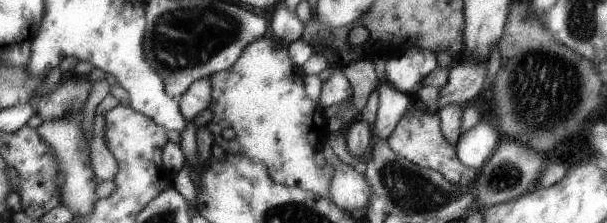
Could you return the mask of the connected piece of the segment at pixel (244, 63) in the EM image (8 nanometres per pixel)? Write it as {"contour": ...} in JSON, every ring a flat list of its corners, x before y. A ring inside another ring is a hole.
{"contour":[[268,29,262,38,246,47,244,54,234,66,211,76,213,100,210,109,213,110,214,118,208,126,214,133,215,142,223,148,224,152,240,153,254,160,262,161,270,168,270,176,276,182,302,187,304,190,330,199,331,182,336,167,327,163,320,166,316,162,316,154,321,151,330,133,326,129,328,116,306,92,305,70,294,64,289,53,290,43,278,47,277,43,273,41,274,37,273,29]]}

